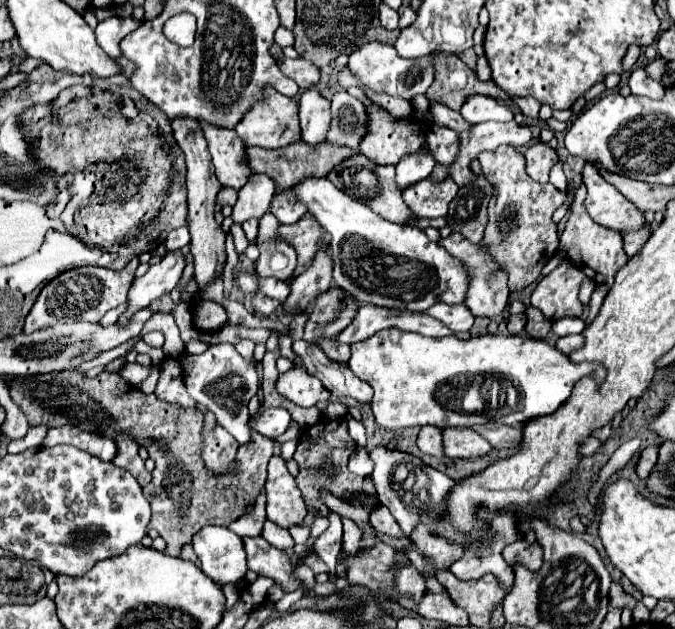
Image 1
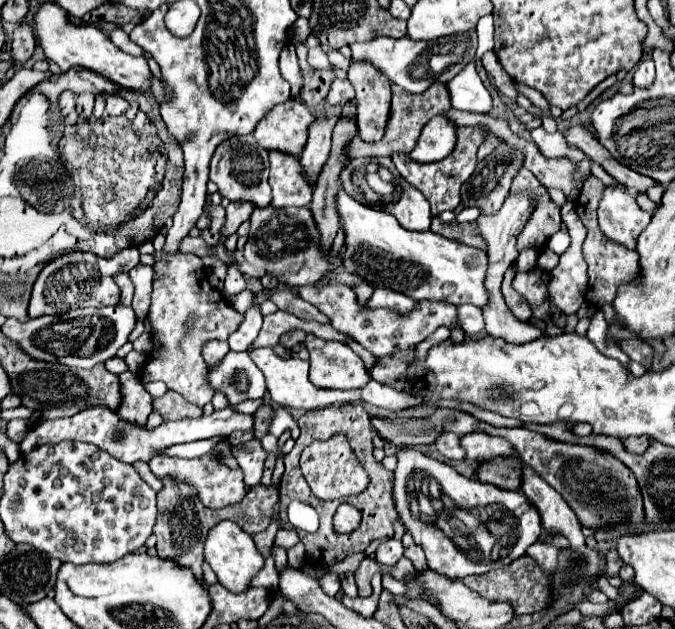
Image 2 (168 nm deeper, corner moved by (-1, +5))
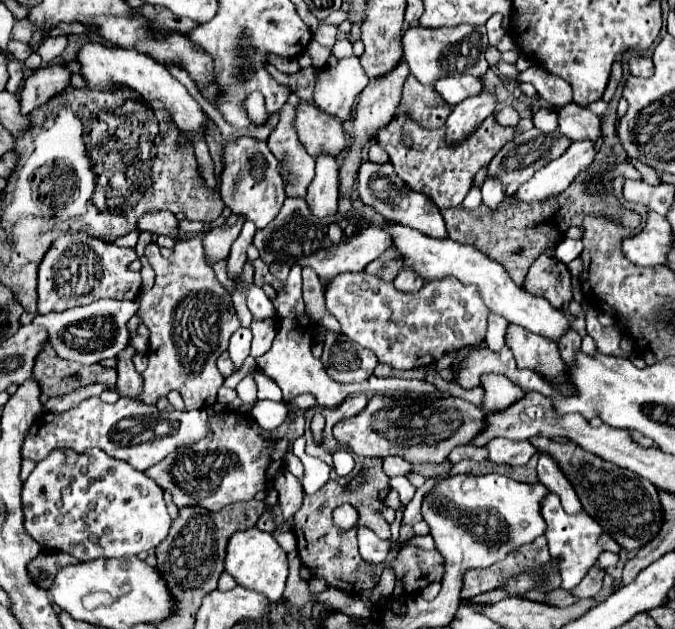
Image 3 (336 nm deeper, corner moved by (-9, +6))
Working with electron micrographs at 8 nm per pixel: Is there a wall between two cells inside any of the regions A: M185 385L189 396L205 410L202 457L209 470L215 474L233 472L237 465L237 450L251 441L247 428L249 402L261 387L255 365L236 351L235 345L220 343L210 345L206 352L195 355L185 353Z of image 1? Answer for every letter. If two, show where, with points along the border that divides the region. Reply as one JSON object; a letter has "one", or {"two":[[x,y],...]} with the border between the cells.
{"A":{"two":[[205,410],[208,409],[213,414],[216,422],[240,445]]}}

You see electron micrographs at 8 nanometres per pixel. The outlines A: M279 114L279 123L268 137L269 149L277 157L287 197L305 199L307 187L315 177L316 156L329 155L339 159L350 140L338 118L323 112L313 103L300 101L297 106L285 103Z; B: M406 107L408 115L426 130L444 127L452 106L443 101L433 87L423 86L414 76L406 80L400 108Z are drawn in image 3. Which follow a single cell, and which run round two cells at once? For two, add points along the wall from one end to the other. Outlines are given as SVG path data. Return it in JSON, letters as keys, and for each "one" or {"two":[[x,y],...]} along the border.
{"A":{"two":[[296,106],[293,120],[295,133],[306,151],[315,157]]},"B":"one"}

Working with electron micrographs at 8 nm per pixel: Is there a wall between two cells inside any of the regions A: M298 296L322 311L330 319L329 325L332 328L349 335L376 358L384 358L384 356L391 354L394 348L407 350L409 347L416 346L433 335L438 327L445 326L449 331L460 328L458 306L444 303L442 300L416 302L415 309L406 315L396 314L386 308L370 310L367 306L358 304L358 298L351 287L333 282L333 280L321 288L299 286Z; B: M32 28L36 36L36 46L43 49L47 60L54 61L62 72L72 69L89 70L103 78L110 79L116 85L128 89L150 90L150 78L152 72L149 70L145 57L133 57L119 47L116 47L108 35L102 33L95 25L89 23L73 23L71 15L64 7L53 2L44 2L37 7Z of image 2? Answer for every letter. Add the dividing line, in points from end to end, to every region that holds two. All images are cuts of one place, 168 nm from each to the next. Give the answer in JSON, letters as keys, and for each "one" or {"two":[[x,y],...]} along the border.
{"A":"one","B":"one"}

